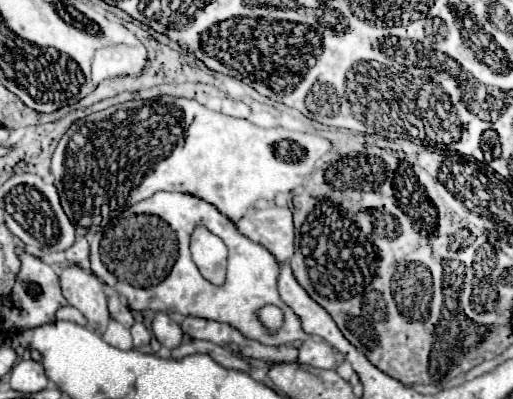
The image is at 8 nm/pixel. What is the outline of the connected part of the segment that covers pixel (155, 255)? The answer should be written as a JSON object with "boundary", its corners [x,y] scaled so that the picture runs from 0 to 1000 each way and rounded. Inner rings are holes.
{"boundary":[[[306,481],[294,496],[236,531],[209,571],[189,581],[177,607],[177,677],[209,717],[244,752],[255,777],[283,782],[345,782],[353,792],[380,792],[419,807],[439,807],[466,827],[478,847],[501,852],[520,867],[571,862],[587,852],[583,912],[614,922],[653,922],[649,872],[587,827],[579,787],[548,752],[540,732],[540,697],[548,667],[536,642],[509,612],[489,607],[481,591],[462,581],[458,561],[435,541],[419,516],[392,496],[349,486],[349,481]],[[400,566],[407,581],[427,591],[446,627],[442,707],[415,717],[404,707],[372,652],[368,607],[380,571]],[[271,722],[294,722],[298,732],[267,732]],[[517,762],[536,762],[556,787],[556,812],[540,837],[524,837],[501,807],[501,777]]]}

